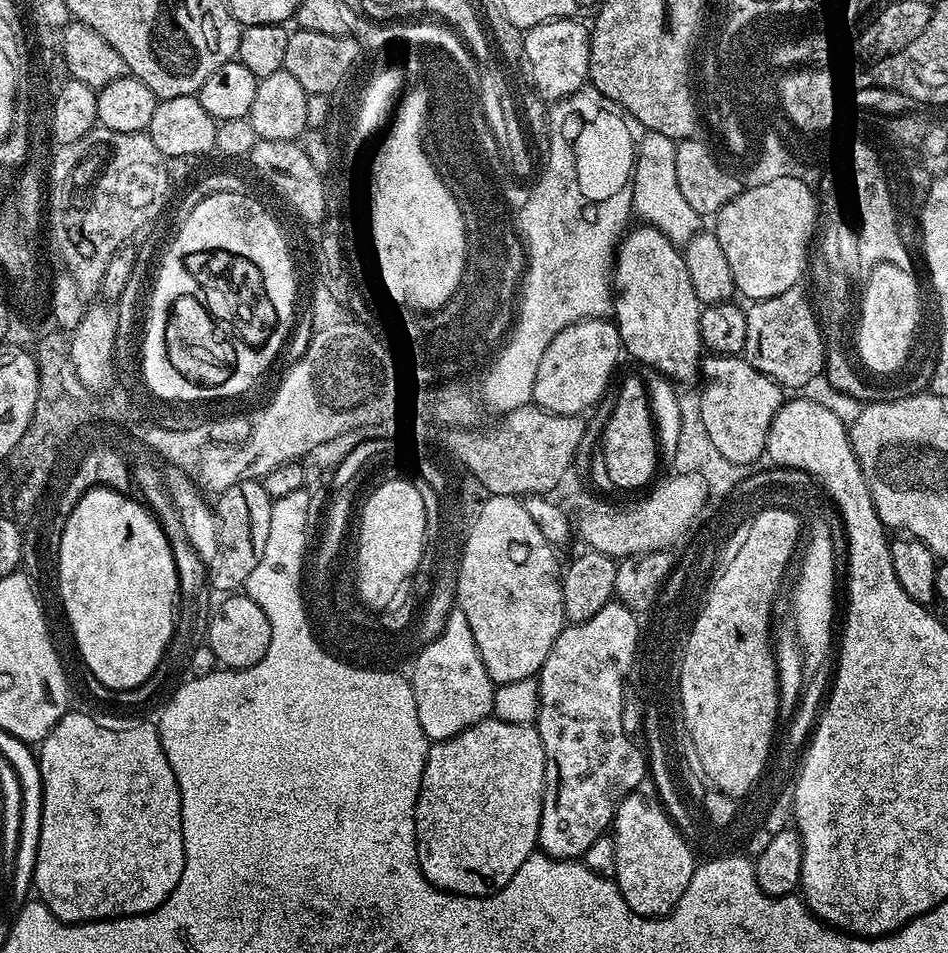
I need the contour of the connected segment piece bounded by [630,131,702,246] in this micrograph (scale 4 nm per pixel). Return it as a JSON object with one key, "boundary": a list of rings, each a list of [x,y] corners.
{"boundary":[[[645,131],[639,137],[636,146],[636,161],[632,167],[632,211],[638,217],[641,216],[643,223],[649,228],[656,228],[677,246],[688,243],[688,239],[701,229],[702,217],[686,203],[682,198],[682,190],[678,190],[678,174],[675,173],[674,154],[676,153],[677,141],[666,138],[666,134]]]}

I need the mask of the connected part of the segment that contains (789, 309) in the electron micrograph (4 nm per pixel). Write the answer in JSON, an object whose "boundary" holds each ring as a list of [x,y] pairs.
{"boundary":[[[797,286],[782,290],[782,294],[749,303],[746,308],[746,346],[742,353],[744,361],[785,390],[804,388],[811,380],[821,379],[825,371],[824,333],[820,330],[820,322],[816,318],[809,293],[804,293],[802,289]]]}

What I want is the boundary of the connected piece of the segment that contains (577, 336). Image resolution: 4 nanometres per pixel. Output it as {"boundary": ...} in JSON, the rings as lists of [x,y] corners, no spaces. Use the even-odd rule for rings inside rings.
{"boundary":[[[611,319],[579,320],[566,326],[552,339],[550,346],[546,346],[546,354],[542,354],[542,362],[538,362],[538,374],[532,387],[534,403],[547,412],[571,416],[587,413],[591,404],[599,402],[619,356],[622,356],[620,331]]]}

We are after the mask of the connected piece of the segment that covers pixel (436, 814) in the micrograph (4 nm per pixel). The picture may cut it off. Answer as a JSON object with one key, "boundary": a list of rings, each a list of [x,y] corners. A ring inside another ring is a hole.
{"boundary":[[[489,718],[462,730],[448,740],[437,740],[428,749],[426,766],[420,783],[420,793],[416,803],[416,853],[420,869],[425,878],[435,888],[444,892],[455,892],[458,896],[491,896],[493,892],[502,890],[514,874],[518,874],[518,866],[526,862],[538,848],[538,826],[542,818],[542,802],[544,801],[544,747],[538,730],[532,724],[515,724]]]}

